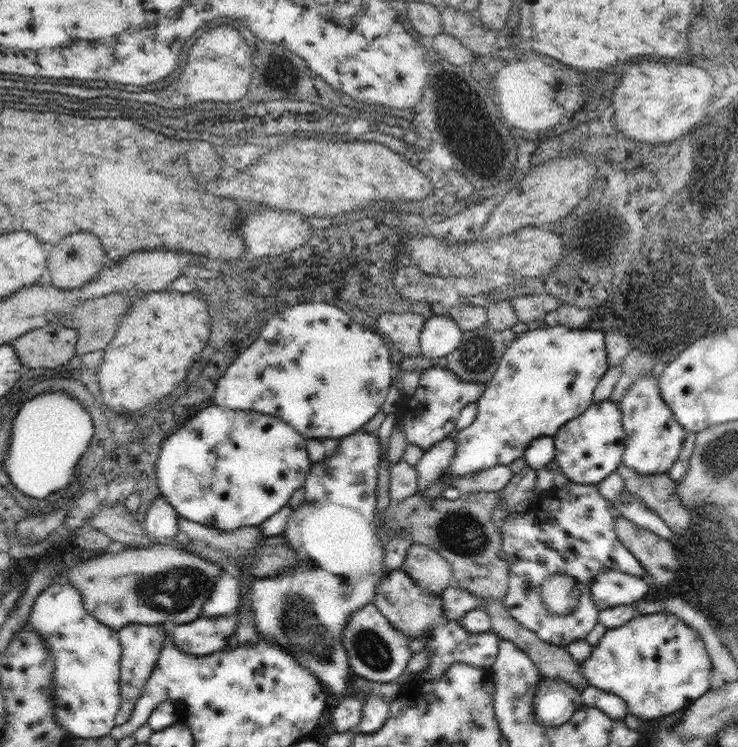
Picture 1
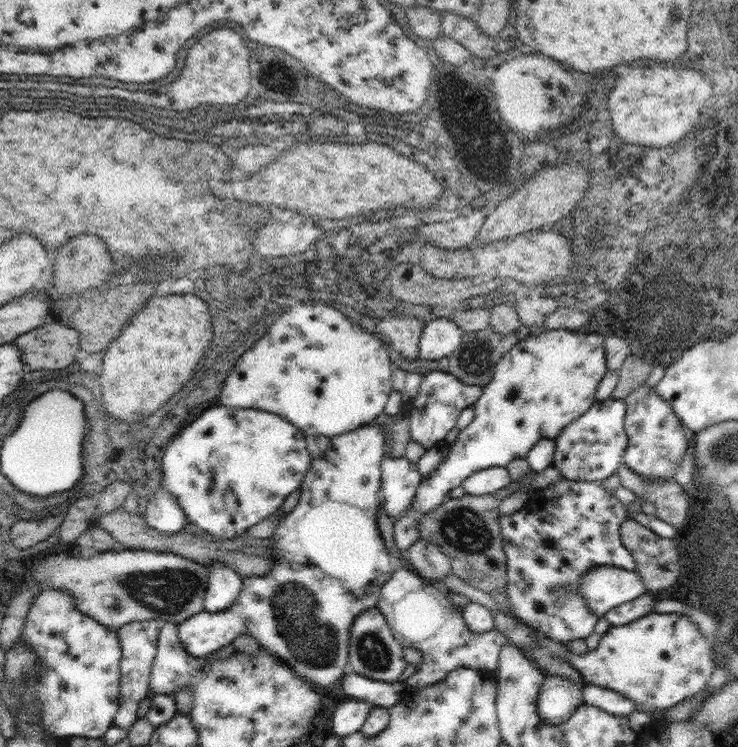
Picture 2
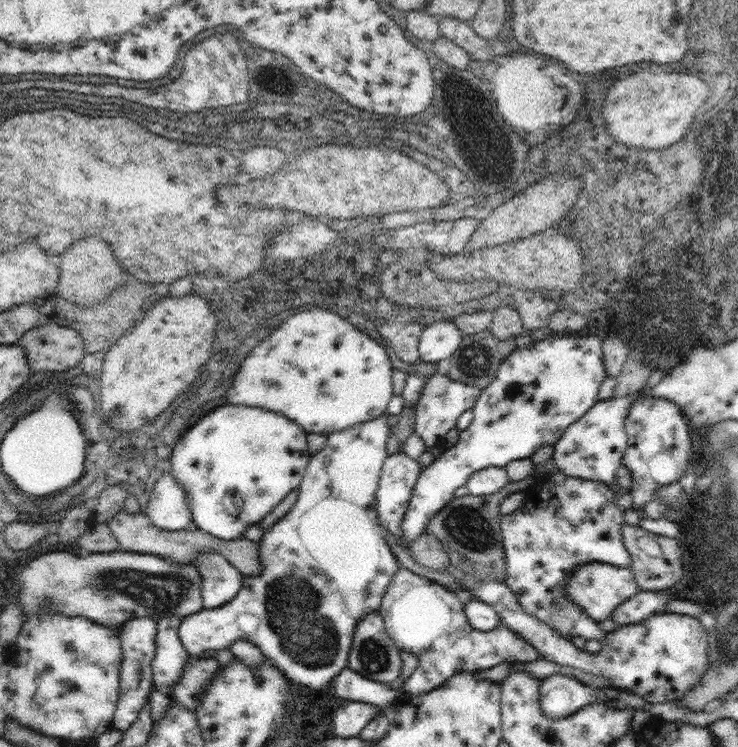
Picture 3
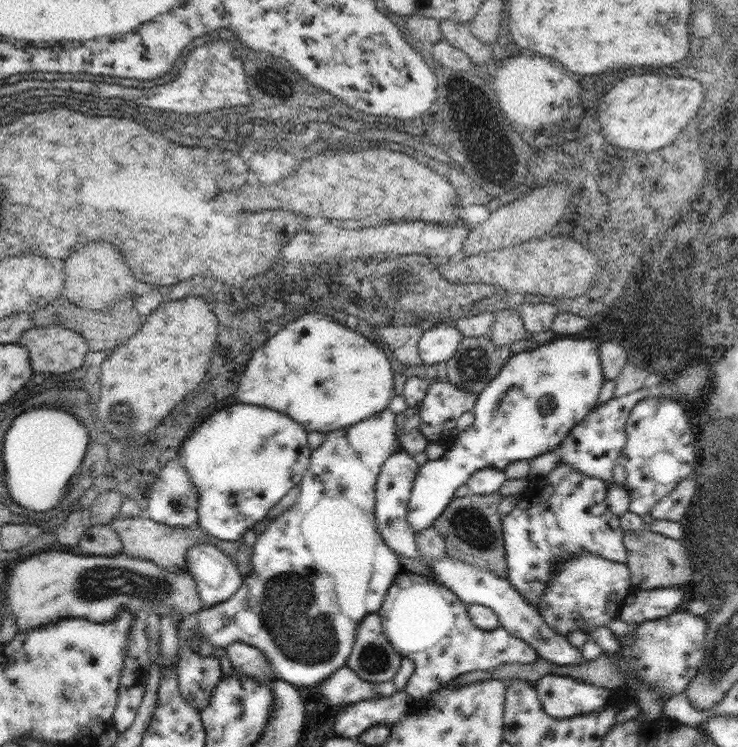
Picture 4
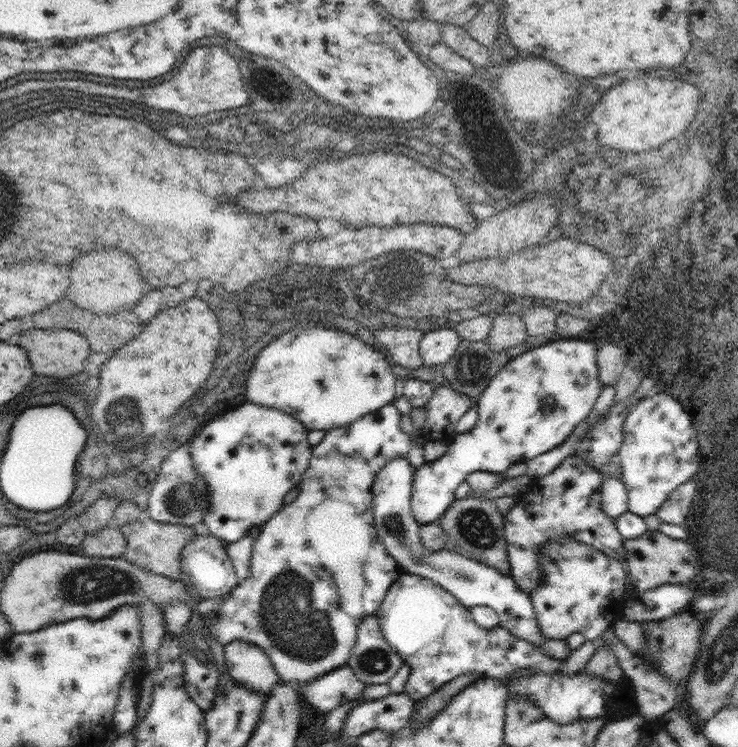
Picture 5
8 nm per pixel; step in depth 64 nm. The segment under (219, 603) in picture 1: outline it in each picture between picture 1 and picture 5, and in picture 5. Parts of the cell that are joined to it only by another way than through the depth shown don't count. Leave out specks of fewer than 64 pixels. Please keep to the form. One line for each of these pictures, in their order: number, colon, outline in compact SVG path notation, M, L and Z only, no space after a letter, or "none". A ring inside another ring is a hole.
2: M213 562L213 564L203 564L209 568L209 582L207 582L207 592L203 596L203 610L205 612L221 612L233 606L237 596L241 594L243 588L243 578L235 574L229 566L223 562Z
3: M199 552L191 562L201 574L201 598L203 608L219 608L237 596L243 588L243 574L231 566L219 552Z
4: M201 542L187 548L185 560L185 570L193 574L199 598L203 600L205 608L229 600L243 584L239 568L215 546L215 542Z
5: M203 532L203 536L193 538L191 542L185 544L185 548L181 550L181 572L185 572L189 576L189 582L193 584L193 588L197 590L197 594L201 596L201 600L213 600L213 598L221 598L229 592L233 592L239 584L233 564L227 556L227 550L223 546L223 540L219 540L217 536L213 536L211 532Z

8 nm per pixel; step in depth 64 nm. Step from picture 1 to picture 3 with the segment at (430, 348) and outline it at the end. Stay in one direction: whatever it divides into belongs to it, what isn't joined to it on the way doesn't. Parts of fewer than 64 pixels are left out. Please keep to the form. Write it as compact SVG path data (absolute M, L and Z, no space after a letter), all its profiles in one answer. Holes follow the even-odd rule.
M453 320L431 322L419 336L419 356L423 362L437 362L449 358L461 344L463 334Z

